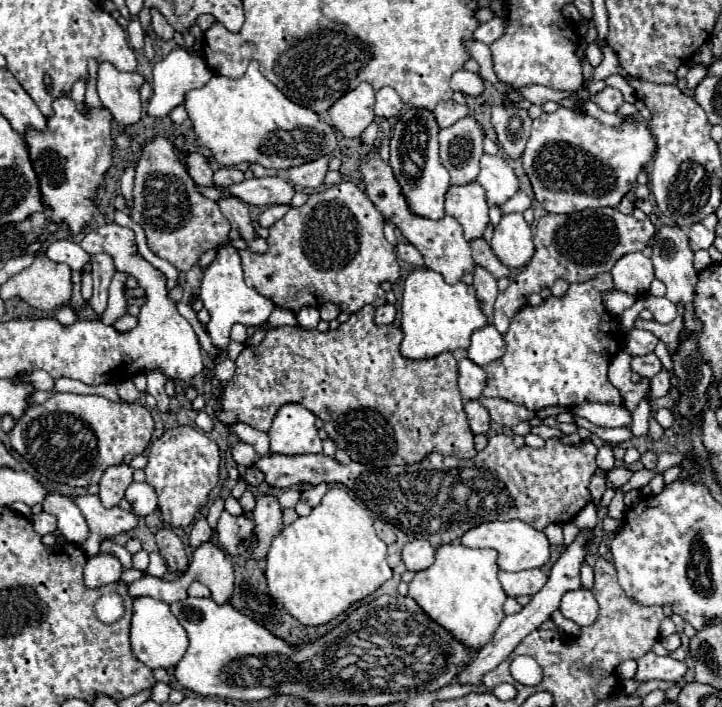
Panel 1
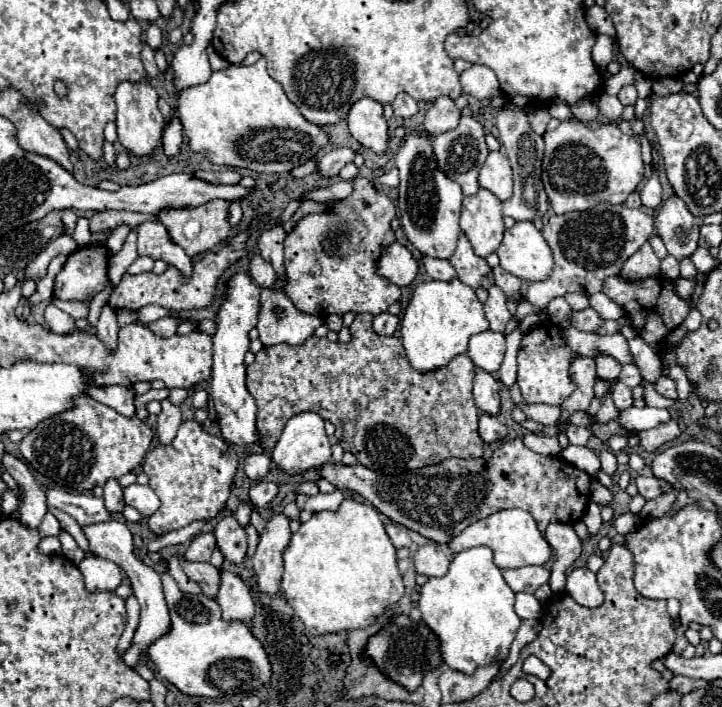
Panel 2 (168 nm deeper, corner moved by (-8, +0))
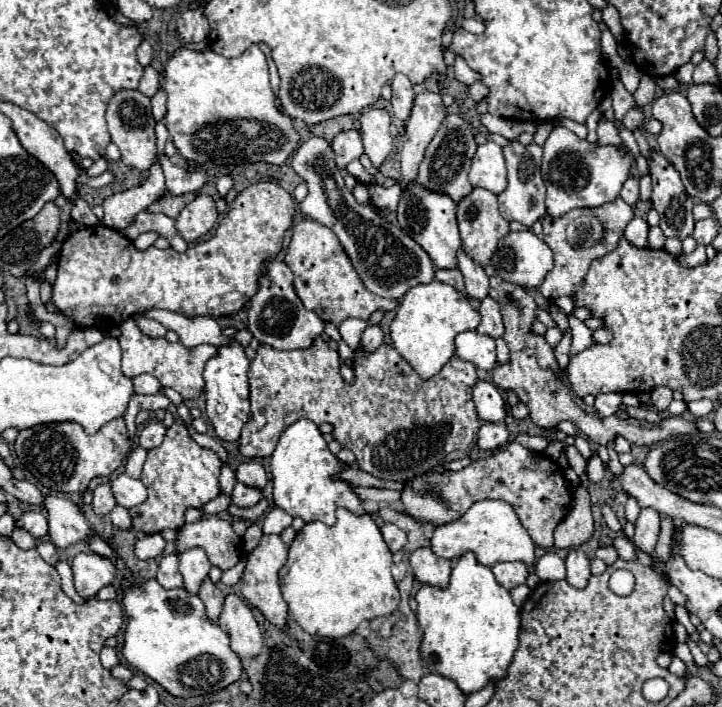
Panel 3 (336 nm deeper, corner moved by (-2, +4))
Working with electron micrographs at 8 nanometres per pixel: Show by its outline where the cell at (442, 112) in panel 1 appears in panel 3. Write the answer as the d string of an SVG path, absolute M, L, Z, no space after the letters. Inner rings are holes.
M422 92L414 98L412 114L404 126L404 144L400 152L400 186L406 190L418 174L418 166L424 158L424 150L434 138L438 126L446 116L446 106L440 94Z

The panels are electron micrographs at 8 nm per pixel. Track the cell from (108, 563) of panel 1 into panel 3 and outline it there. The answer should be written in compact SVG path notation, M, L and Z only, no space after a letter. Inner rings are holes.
M94 552L78 554L72 562L72 572L76 592L84 598L96 596L100 588L112 584L116 578L116 568L112 560L106 560Z

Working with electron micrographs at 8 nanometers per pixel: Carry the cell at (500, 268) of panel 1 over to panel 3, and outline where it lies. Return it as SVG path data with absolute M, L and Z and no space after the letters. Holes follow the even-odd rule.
M498 276L490 278L490 288L496 292L490 296L500 306L504 326L506 326L504 340L510 348L510 360L494 368L492 380L502 390L506 390L506 388L514 390L518 394L518 398L528 404L530 418L534 420L536 426L554 428L558 422L570 420L578 430L582 430L588 438L596 440L602 446L606 446L608 440L612 440L614 436L624 436L628 442L632 442L636 446L650 446L650 444L662 442L670 436L684 436L684 434L698 434L700 432L696 422L690 418L684 418L684 416L670 416L670 418L664 418L660 424L650 424L650 422L642 422L636 418L618 420L616 416L610 416L606 420L598 418L598 414L594 414L592 406L584 404L584 400L580 396L576 396L574 390L570 390L570 382L566 378L566 372L558 366L554 350L544 340L544 336L532 332L534 310L536 310L534 298L530 294L526 294L524 288L510 284L510 282L504 282Z

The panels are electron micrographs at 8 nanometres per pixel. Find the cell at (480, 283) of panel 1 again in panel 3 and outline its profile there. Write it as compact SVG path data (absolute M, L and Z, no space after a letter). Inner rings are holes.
M486 296L482 300L482 306L480 306L480 324L476 328L478 334L486 334L490 338L500 338L504 334L504 324L502 324L502 316L500 316L500 310L498 310L498 302L494 302L494 298Z

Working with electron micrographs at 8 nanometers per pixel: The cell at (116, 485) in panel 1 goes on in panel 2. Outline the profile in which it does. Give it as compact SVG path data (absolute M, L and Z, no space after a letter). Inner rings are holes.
M110 478L104 484L104 504L110 512L122 512L124 510L124 488L118 484L116 478Z

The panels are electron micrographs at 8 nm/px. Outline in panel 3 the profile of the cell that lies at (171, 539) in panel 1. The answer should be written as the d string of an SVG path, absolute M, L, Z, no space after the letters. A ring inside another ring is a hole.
M210 578L204 580L198 596L200 596L200 600L202 600L204 606L206 606L206 616L210 618L210 622L218 622L220 612L222 612L222 606L224 606L224 596L222 596L222 592L216 588L216 584L210 582Z

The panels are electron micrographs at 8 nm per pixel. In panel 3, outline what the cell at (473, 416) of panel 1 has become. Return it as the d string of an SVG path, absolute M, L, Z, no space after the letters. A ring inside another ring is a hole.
M484 422L478 432L478 448L496 450L508 442L508 430L504 424Z

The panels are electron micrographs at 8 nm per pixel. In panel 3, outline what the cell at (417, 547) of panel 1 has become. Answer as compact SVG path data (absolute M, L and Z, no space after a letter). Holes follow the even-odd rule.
M418 548L416 552L412 552L410 566L414 570L416 580L422 584L446 588L450 582L452 562L434 556L430 548Z

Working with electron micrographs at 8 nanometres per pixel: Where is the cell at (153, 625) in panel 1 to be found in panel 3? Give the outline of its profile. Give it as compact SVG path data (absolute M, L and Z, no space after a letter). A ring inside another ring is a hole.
M104 647L100 652L100 660L104 668L112 668L116 666L120 660L118 660L118 654L114 647Z

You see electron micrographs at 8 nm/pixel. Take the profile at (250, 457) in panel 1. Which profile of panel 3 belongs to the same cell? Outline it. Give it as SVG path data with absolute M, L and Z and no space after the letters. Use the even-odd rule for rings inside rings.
M248 460L248 462L240 464L236 470L236 478L238 478L238 482L252 486L252 488L258 488L258 490L262 490L268 482L266 470L258 460Z

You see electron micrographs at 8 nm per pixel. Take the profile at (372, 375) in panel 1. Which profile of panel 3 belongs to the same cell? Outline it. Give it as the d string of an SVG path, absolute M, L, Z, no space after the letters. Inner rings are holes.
M322 338L306 350L280 352L270 346L260 346L256 358L250 362L250 418L240 434L240 454L246 458L272 456L280 434L300 418L312 420L316 426L330 422L334 426L334 438L356 454L358 466L384 480L412 480L418 474L438 470L442 464L468 456L476 446L480 420L472 402L472 390L478 382L476 368L452 356L444 368L430 380L422 380L414 368L394 350L394 346L382 344L376 352L366 354L362 348L354 352L356 364L354 384L346 384L340 376L340 356Z

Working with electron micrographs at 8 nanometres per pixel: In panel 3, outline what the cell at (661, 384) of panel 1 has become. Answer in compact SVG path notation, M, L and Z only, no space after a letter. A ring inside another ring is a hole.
M660 386L660 388L654 388L654 390L650 392L650 404L652 404L656 410L664 412L670 402L672 402L672 390L670 390L668 386Z

